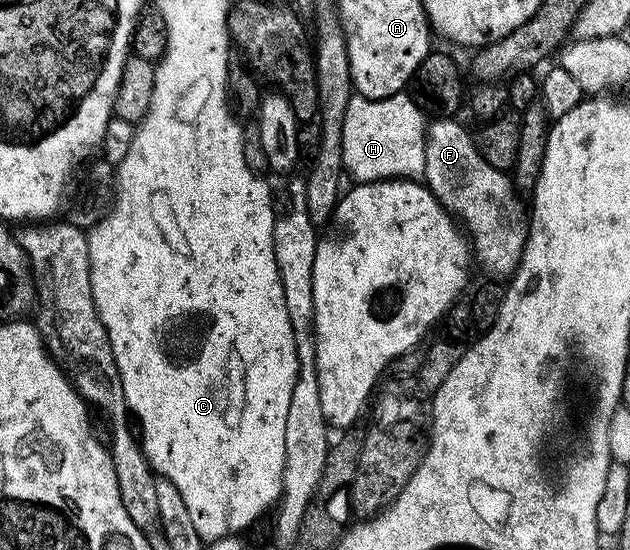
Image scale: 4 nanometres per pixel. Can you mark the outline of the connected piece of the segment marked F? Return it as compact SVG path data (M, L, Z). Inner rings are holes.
M436 117L427 124L423 182L449 215L462 224L475 262L477 259L492 275L511 276L520 263L526 235L523 230L512 231L512 223L508 220L509 176L494 169L480 156L470 131L468 135L467 129L456 121L452 117Z

